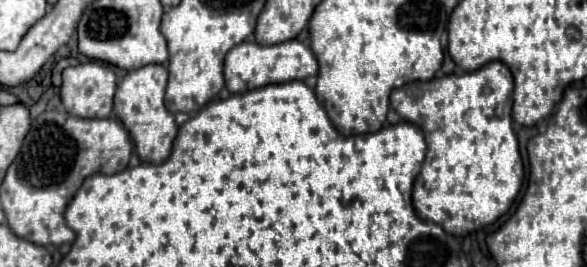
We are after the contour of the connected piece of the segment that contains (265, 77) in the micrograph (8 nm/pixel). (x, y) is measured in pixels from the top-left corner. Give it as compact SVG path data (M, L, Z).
M246 40L234 46L224 60L224 80L226 88L232 94L242 94L254 88L262 88L266 84L282 84L286 80L304 80L306 76L312 76L316 72L318 72L318 62L310 46L298 40L288 40L272 46L262 46L254 40Z

